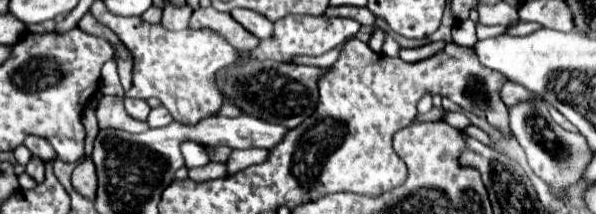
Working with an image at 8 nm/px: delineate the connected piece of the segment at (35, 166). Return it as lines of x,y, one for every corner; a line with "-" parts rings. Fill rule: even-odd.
32,157
30,163
26,165
26,173
40,185
44,181
44,165
42,165
42,161
34,161
34,157

